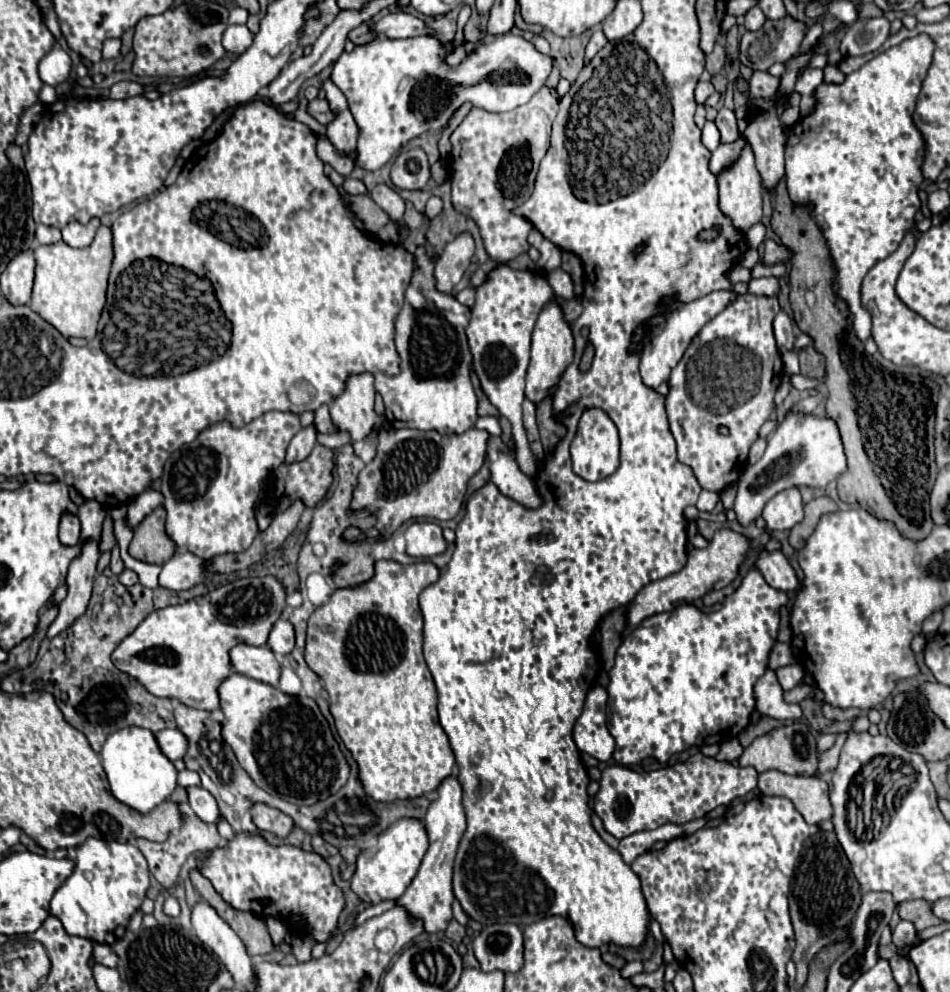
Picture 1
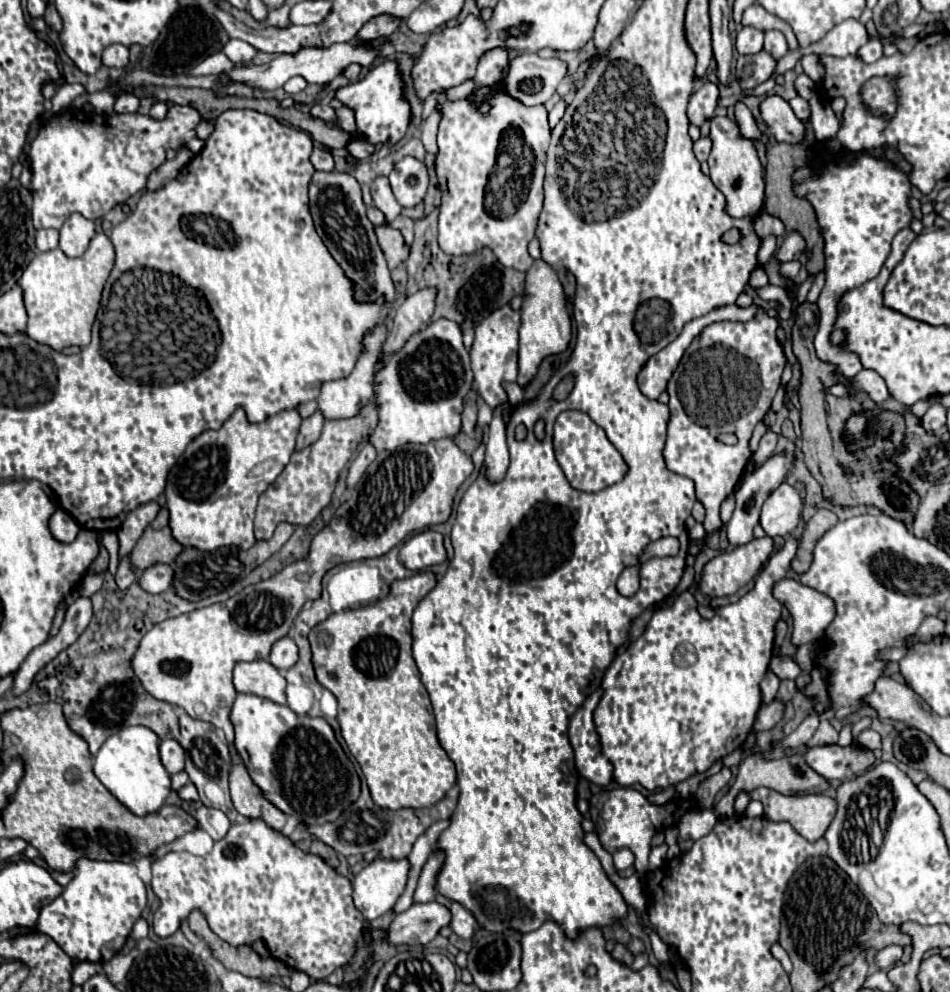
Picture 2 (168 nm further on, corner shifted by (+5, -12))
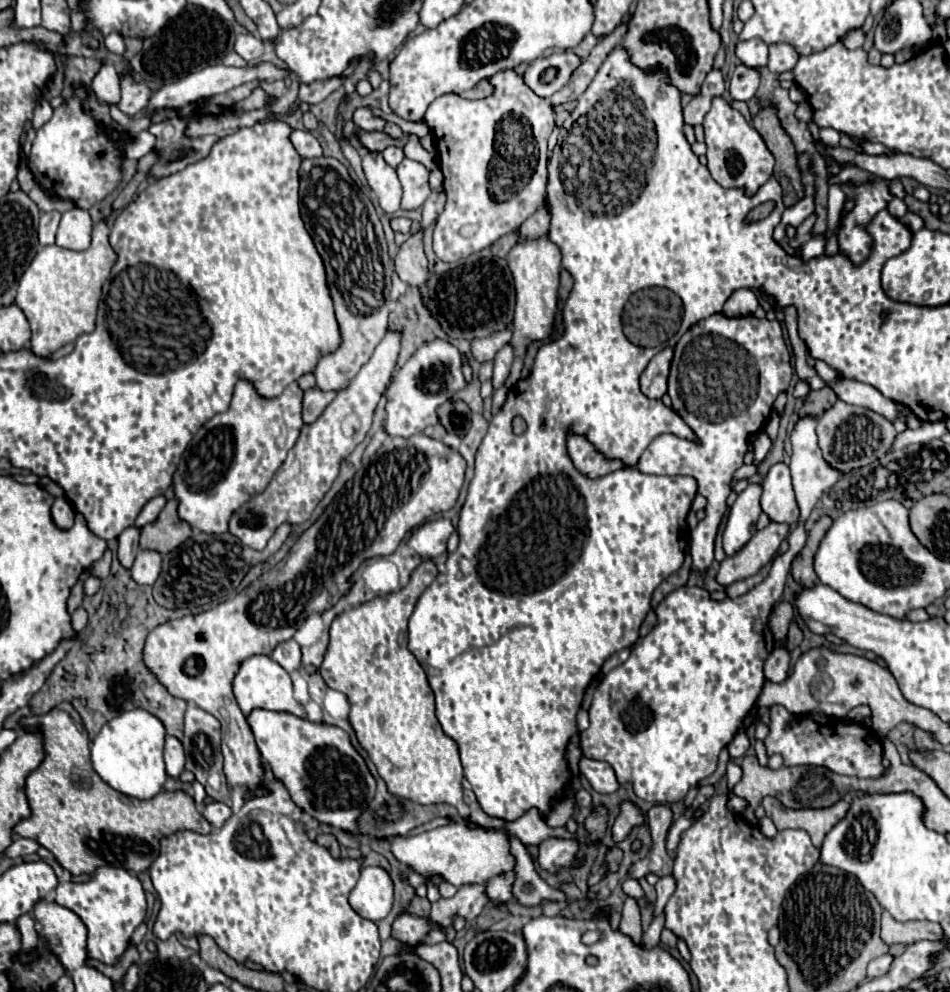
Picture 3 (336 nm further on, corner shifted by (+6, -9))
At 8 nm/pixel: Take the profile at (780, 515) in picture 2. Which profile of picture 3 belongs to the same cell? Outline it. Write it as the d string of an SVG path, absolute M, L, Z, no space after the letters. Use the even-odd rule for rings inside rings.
M774 464L762 480L764 492L760 498L762 510L772 522L794 526L798 520L798 504L792 488L790 470L786 464Z

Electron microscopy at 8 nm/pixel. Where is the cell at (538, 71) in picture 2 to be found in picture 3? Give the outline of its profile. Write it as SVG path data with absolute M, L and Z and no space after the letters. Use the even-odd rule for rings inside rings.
M570 50L556 52L548 58L532 60L522 78L534 94L540 98L550 98L554 92L568 84L568 78L578 68L578 64L580 58Z

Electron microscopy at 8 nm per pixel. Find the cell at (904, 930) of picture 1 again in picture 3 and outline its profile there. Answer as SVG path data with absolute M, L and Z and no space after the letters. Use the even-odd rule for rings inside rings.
M884 954L884 956L878 956L876 960L872 960L870 964L868 964L868 976L882 976L884 972L888 972L888 968L890 968L890 964L894 962L894 956L892 954Z

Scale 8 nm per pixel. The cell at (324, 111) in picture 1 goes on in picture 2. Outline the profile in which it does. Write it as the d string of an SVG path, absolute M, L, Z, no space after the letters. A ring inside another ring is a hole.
M349 107L337 109L337 117L339 117L339 125L341 125L343 131L349 131L349 133L355 133L355 131L357 131L353 109L349 109Z

